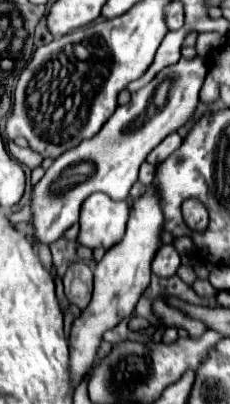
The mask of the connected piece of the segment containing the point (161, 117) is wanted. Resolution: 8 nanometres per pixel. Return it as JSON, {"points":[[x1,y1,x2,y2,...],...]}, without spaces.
{"points":[[201,55,193,59,181,57,177,63,161,69,151,83,131,93,131,101,125,107,117,107,95,137,81,141,77,147,55,159,55,163,45,171,43,179,33,187,33,217,29,221,33,239,45,245,61,239,63,233,79,221,83,199,95,191,107,193,111,199,127,199,133,183,137,181,137,171,149,151,195,117,199,89,205,75,207,63]]}

